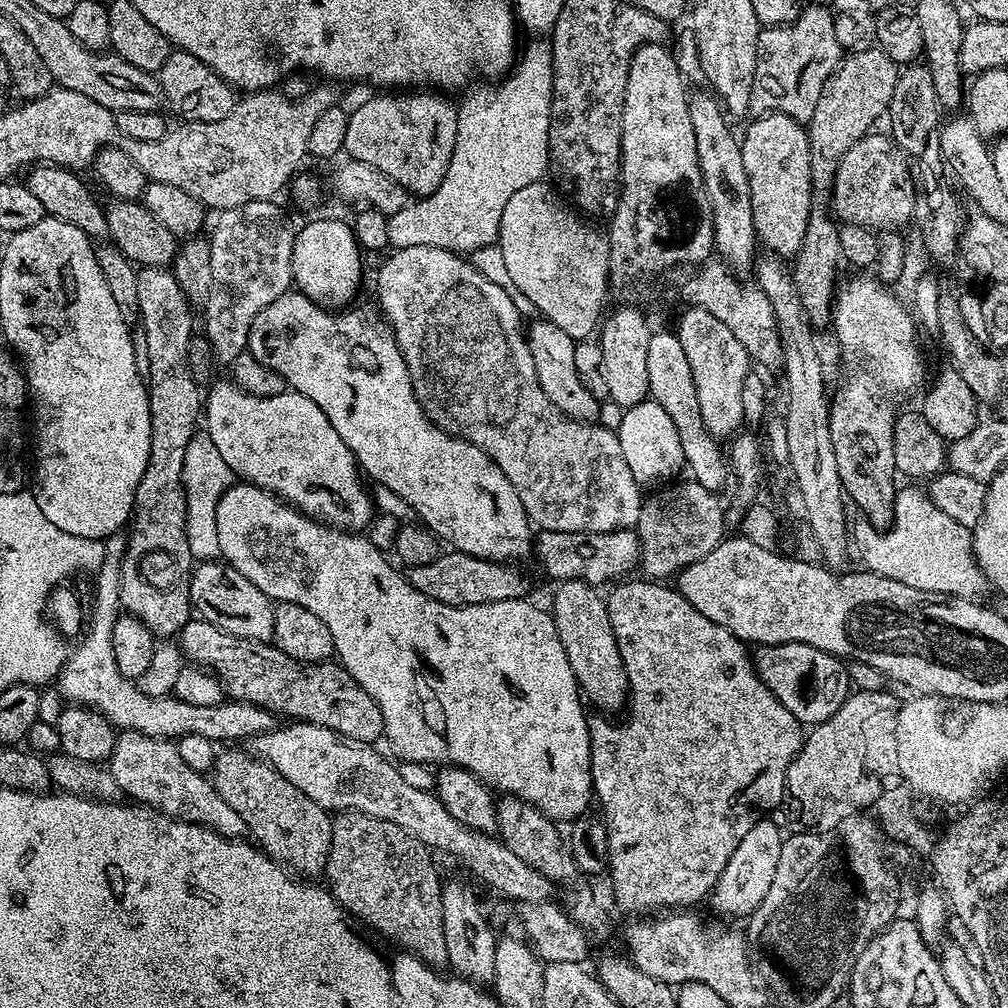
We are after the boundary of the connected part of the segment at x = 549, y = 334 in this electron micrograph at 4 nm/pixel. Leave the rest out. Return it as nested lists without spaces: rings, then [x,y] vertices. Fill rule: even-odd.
[[[536,318],[526,332],[528,357],[532,360],[533,372],[542,394],[550,398],[550,402],[563,416],[572,420],[595,421],[600,414],[601,401],[584,385],[580,377],[580,368],[576,365],[577,341],[573,340],[566,330],[554,326],[549,320]],[[533,323],[533,324],[532,324]]]

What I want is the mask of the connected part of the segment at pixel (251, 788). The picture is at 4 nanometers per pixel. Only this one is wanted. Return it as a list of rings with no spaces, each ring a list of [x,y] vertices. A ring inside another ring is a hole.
[[[221,747],[211,766],[210,779],[222,802],[227,802],[241,815],[249,835],[254,836],[255,843],[273,860],[287,864],[304,876],[321,875],[332,833],[329,811],[318,806],[293,782],[287,781],[267,759],[259,760],[240,748],[243,747]]]

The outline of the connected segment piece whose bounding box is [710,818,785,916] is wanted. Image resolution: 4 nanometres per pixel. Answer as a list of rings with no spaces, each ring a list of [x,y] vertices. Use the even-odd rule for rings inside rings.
[[[768,819],[757,820],[754,827],[740,839],[735,854],[710,893],[710,900],[724,912],[733,912],[736,916],[744,916],[747,912],[755,913],[770,891],[785,837],[781,825],[775,819]]]

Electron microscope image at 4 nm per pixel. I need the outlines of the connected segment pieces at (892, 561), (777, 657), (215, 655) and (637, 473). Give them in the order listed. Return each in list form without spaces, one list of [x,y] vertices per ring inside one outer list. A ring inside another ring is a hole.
[[[904,488],[895,493],[890,505],[892,512],[892,528],[885,532],[879,532],[868,520],[860,520],[851,525],[850,540],[860,551],[860,556],[864,559],[863,567],[874,575],[886,580],[891,580],[894,584],[903,584],[909,590],[915,590],[920,594],[939,594],[948,598],[953,594],[964,594],[971,584],[976,584],[982,577],[982,568],[978,563],[978,557],[974,551],[973,533],[966,527],[959,525],[954,518],[950,518],[945,510],[936,505],[935,499],[924,492],[919,492],[916,488]]]
[[[765,644],[754,652],[754,671],[765,685],[804,726],[818,726],[833,719],[850,693],[847,667],[841,657],[831,656],[809,644]]]
[[[199,618],[189,619],[180,629],[178,640],[189,657],[194,656],[198,659],[195,661],[219,673],[233,700],[265,708],[293,721],[315,724],[321,730],[332,728],[328,730],[349,742],[371,745],[376,742],[372,740],[384,736],[382,710],[339,663],[325,662],[305,667],[271,643],[240,640]]]
[[[651,398],[625,411],[618,429],[622,458],[626,458],[626,466],[630,466],[630,474],[634,474],[637,484],[647,486],[664,486],[675,481],[685,471],[685,463],[678,433],[670,417],[662,410],[662,406]]]

